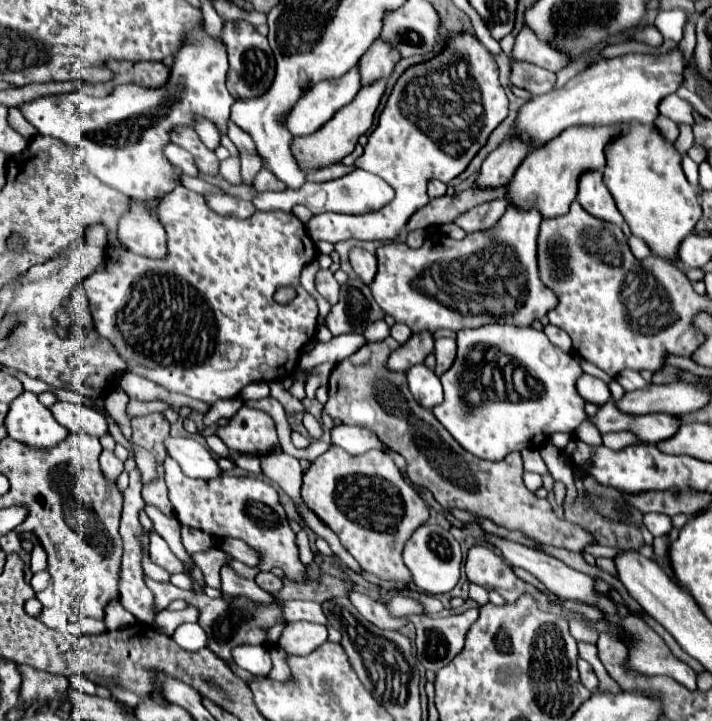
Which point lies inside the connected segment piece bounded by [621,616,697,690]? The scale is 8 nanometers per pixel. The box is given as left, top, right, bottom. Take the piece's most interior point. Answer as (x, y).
(648, 654)

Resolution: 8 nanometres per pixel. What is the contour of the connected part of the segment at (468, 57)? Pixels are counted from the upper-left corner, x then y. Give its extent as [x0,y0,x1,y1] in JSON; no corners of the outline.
[307,32,507,240]

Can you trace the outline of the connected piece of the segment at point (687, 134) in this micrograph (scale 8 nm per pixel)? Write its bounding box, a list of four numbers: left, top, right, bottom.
[674,124,694,153]

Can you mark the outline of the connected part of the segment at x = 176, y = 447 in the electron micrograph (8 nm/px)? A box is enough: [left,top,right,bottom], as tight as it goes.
[165,438,223,480]

